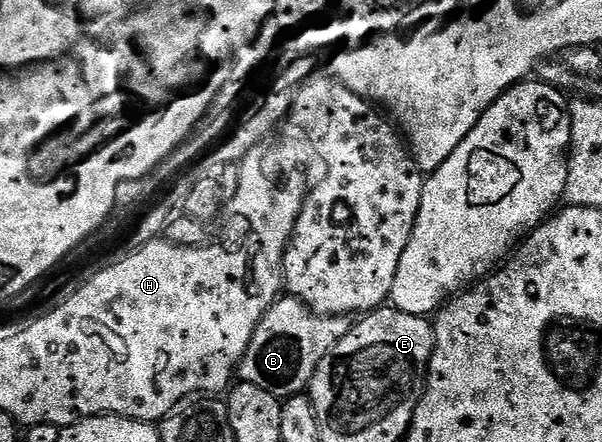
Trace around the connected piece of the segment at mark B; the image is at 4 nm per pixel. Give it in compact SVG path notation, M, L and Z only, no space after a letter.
M279 297L260 320L238 363L237 377L248 384L264 388L279 400L301 395L309 387L324 356L330 354L330 349L345 338L351 328L351 323L345 317L328 318L309 310L299 298Z

